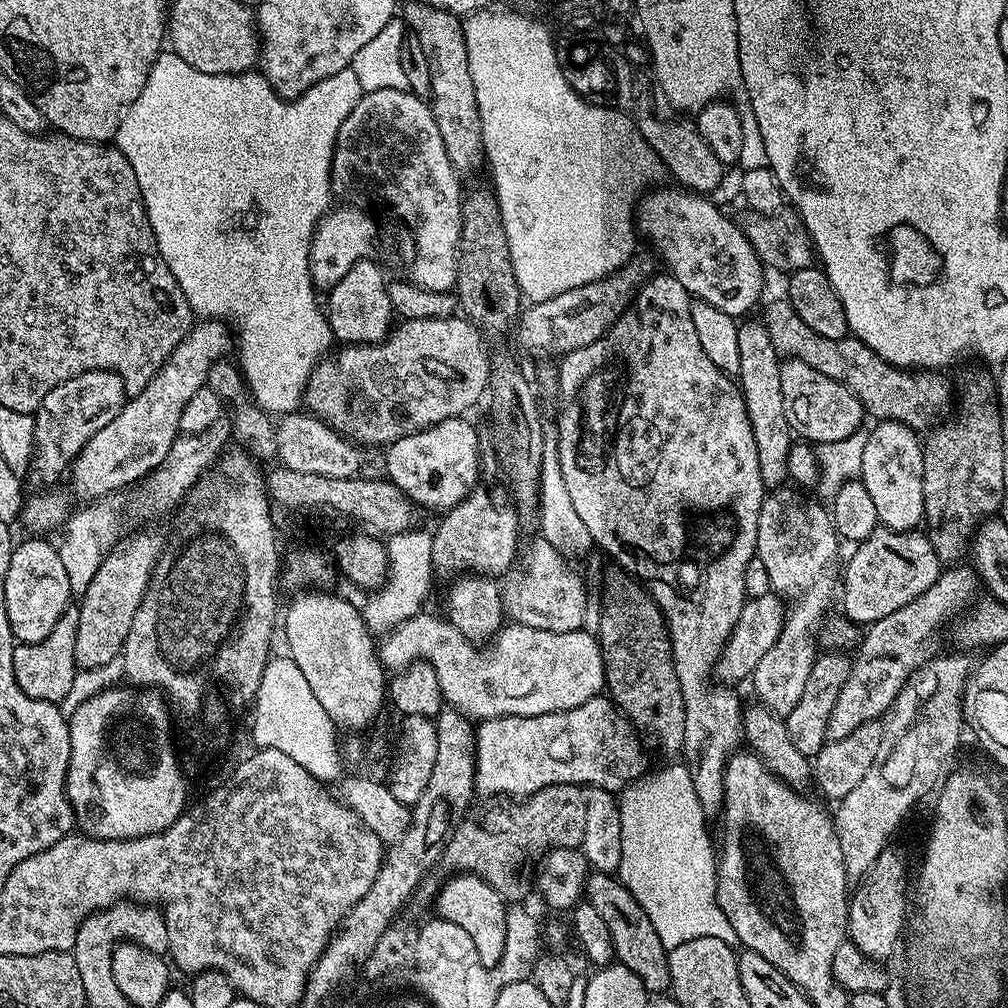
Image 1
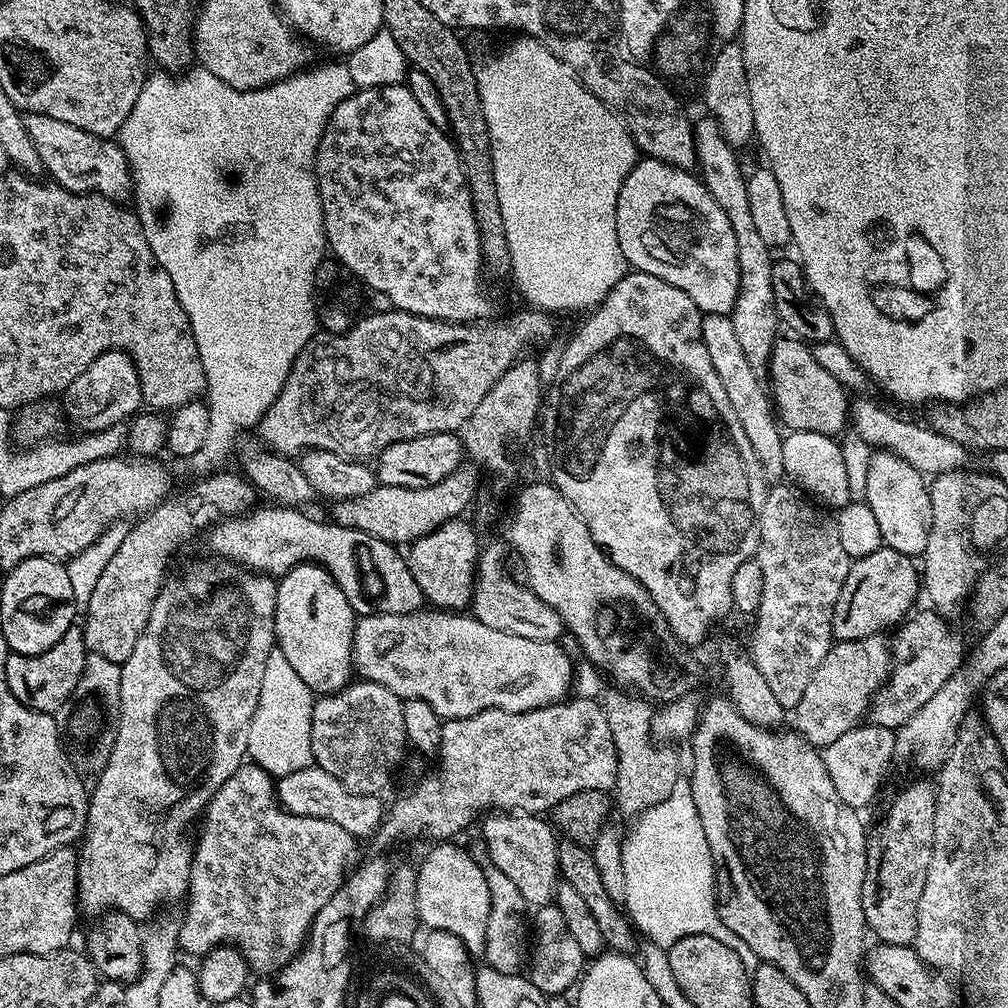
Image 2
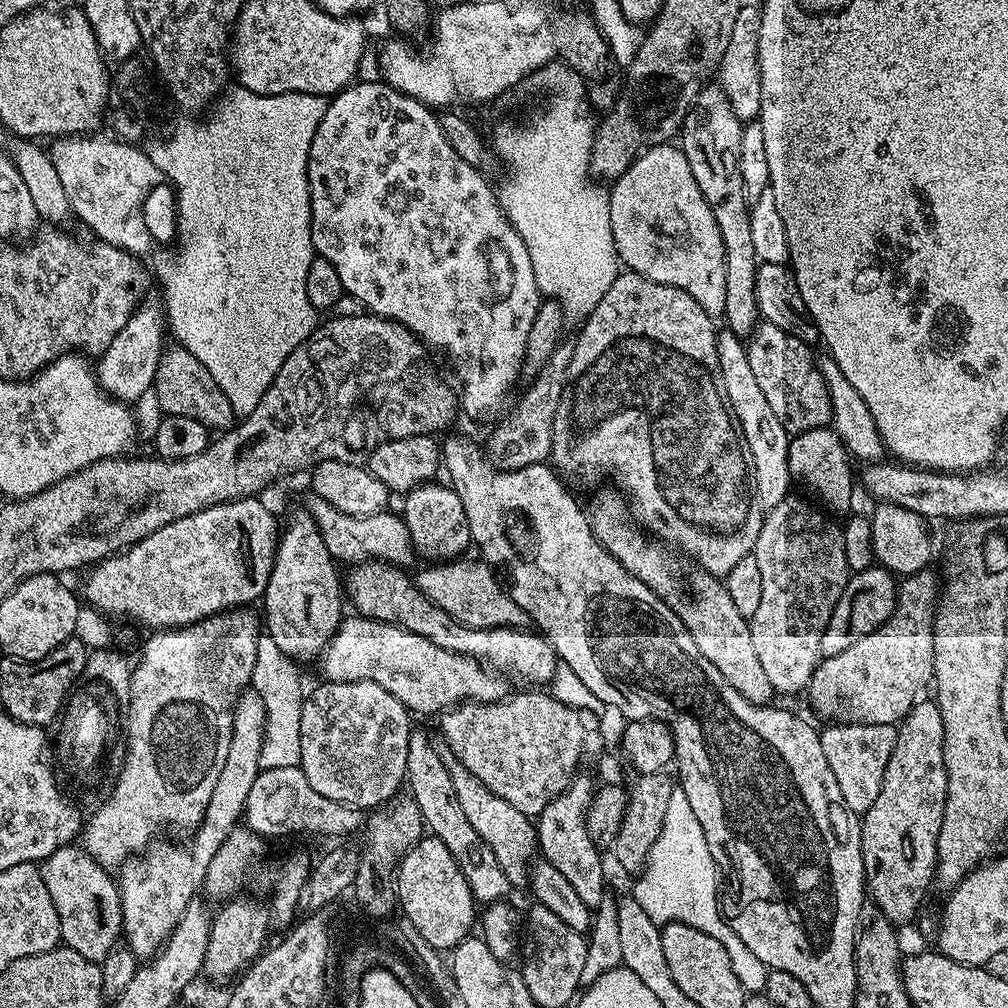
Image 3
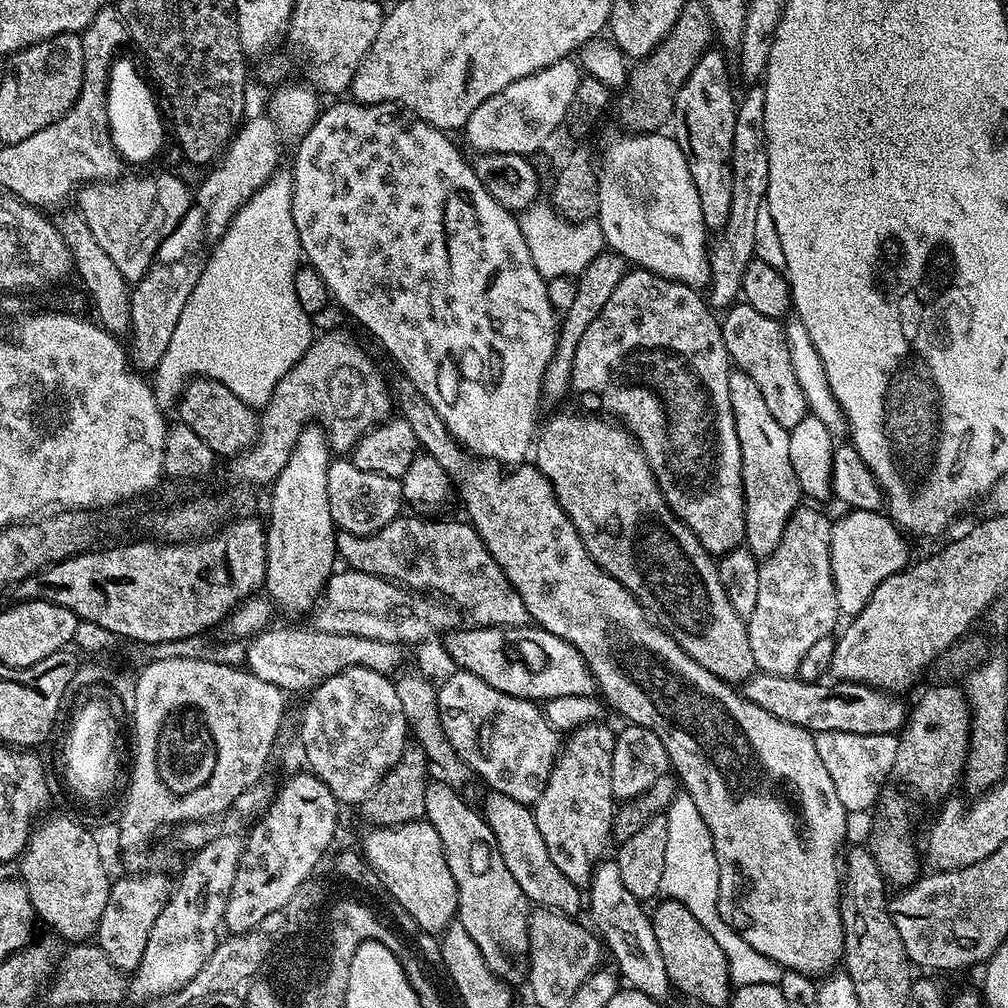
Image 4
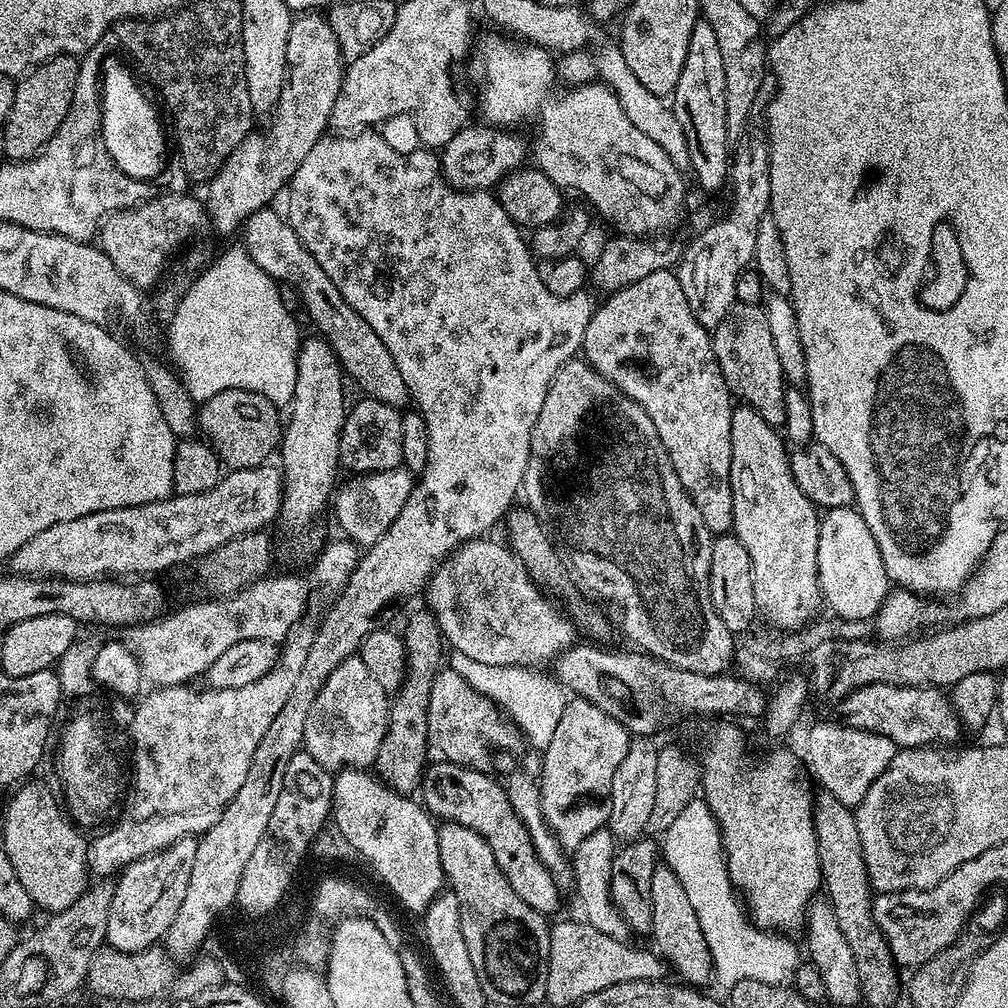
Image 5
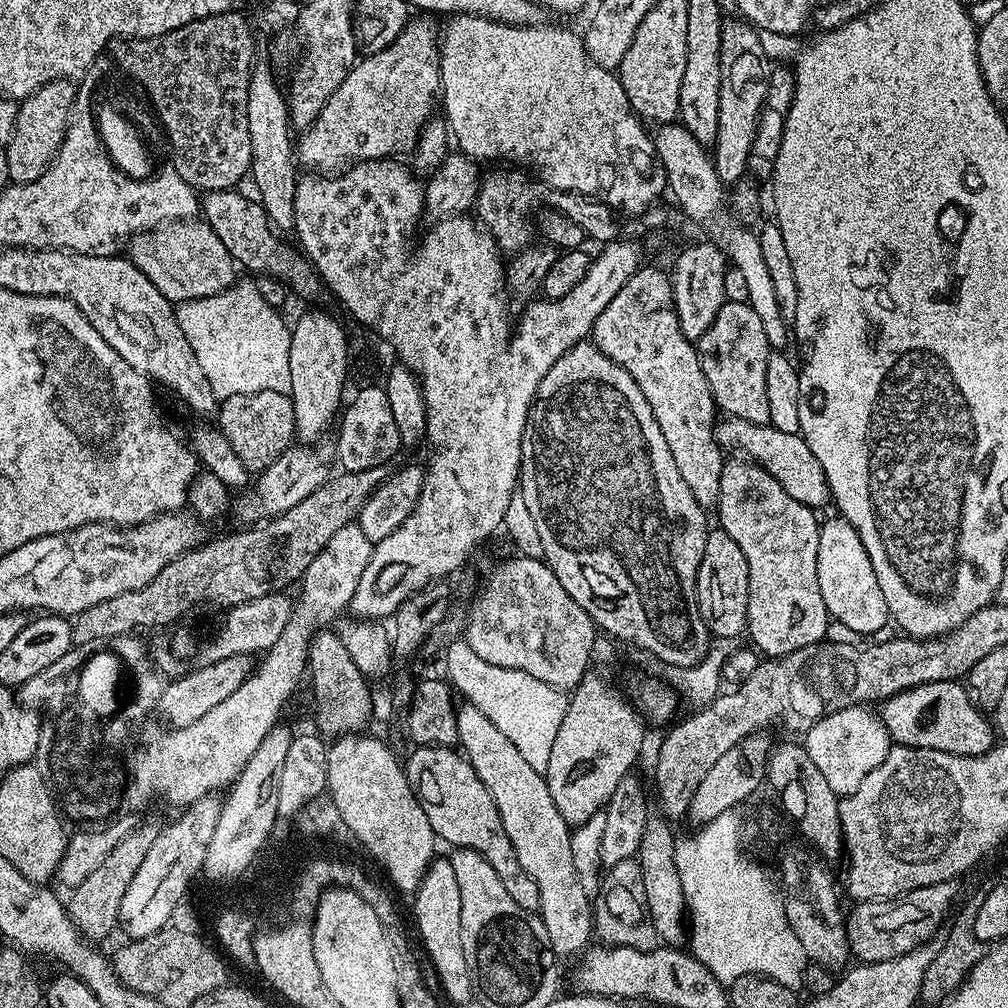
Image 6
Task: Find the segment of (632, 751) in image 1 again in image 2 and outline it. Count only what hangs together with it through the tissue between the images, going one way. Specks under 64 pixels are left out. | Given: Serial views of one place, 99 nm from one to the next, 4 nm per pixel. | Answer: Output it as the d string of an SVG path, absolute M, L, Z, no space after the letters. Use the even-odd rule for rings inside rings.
M568 698L559 704L547 704L541 708L535 708L529 712L507 712L506 710L482 710L470 718L461 720L446 720L442 723L442 742L438 753L440 768L438 770L438 779L424 778L410 791L398 797L392 804L389 803L376 833L372 835L367 843L371 855L383 855L387 849L392 847L394 842L402 840L412 840L422 836L432 839L432 842L448 842L456 838L460 832L464 831L468 823L479 817L485 810L492 809L498 812L507 812L509 814L544 814L556 807L566 798L570 798L579 792L586 790L598 790L599 792L608 792L615 789L616 775L618 774L618 754L614 746L614 738L610 734L610 722L606 722L606 714L603 707L596 700L586 700L583 698Z

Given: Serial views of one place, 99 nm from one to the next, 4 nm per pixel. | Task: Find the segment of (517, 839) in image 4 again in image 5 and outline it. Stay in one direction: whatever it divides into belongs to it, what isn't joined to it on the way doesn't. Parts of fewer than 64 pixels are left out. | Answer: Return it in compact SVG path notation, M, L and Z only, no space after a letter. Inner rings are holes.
M429 763L424 770L422 781L424 807L433 817L439 818L441 821L461 824L482 834L482 838L486 838L486 846L490 846L490 850L494 850L494 862L498 862L498 870L502 870L502 874L506 874L506 882L510 882L514 894L518 894L518 898L522 898L522 902L526 902L526 906L545 914L558 911L560 892L562 892L561 885L556 883L552 871L544 865L542 858L538 858L538 850L534 850L534 842L530 838L522 818L518 818L518 814L510 802L507 787L501 781L499 784L494 777L487 776L489 774L487 771L478 768L463 768L460 764L439 763Z

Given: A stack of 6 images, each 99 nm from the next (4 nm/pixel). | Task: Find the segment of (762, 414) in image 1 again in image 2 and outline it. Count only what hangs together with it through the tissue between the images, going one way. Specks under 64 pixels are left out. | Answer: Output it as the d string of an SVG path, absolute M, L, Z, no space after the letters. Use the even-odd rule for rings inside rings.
M711 118L696 120L693 130L696 140L696 165L698 175L704 181L706 190L722 206L722 214L734 229L734 242L738 246L738 298L730 313L732 325L741 349L746 353L750 370L761 382L768 380L768 363L778 339L778 317L774 306L774 282L770 278L774 263L773 249L758 235L758 230L750 214L746 198L746 172L740 169L737 149L732 148L722 138L718 122Z

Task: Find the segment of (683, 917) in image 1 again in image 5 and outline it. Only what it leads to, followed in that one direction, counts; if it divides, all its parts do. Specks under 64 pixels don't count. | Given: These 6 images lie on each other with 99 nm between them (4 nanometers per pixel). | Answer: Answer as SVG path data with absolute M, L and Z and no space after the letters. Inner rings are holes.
M703 798L692 800L663 833L662 860L678 874L678 882L686 889L694 914L698 914L702 934L706 934L706 946L710 946L715 983L731 986L734 982L742 982L742 978L775 984L795 981L796 971L802 963L801 949L799 952L787 935L757 928L746 915L741 897L728 877L720 827Z

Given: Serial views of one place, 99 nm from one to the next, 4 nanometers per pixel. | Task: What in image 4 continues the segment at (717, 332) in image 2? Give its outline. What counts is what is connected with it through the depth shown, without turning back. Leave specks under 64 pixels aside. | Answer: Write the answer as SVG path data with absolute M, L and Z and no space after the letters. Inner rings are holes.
M739 370L729 371L730 406L734 410L734 426L738 430L738 446L742 446L742 480L744 482L744 539L757 558L770 555L786 530L786 522L802 504L800 483L790 462L789 429L778 426L774 414L762 398L754 378Z

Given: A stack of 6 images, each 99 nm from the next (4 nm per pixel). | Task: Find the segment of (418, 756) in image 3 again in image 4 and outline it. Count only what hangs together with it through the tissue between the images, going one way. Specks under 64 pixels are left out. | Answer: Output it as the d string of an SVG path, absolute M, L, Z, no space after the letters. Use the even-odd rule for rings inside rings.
M433 779L426 790L424 819L430 826L434 826L434 830L438 830L438 838L442 838L442 850L446 854L446 866L450 866L450 874L454 874L454 886L458 886L458 922L466 930L466 934L474 938L474 946L482 950L486 966L490 966L498 979L509 986L523 985L528 978L530 902L526 894L522 894L522 886L518 886L518 882L514 882L510 875L510 870L506 870L506 862L502 862L502 854L498 854L498 842L490 825L477 809L475 812L456 792L459 791L443 779Z

